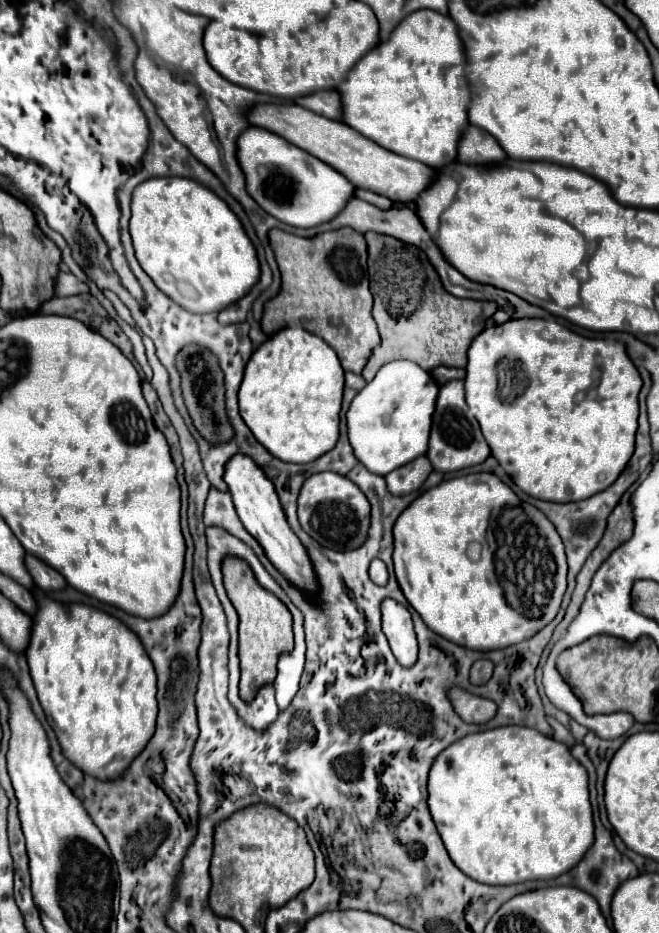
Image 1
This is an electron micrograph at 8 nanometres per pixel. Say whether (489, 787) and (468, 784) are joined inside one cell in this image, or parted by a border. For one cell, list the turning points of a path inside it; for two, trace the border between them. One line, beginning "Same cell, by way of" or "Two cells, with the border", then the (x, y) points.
Same cell, by way of (479, 785)

